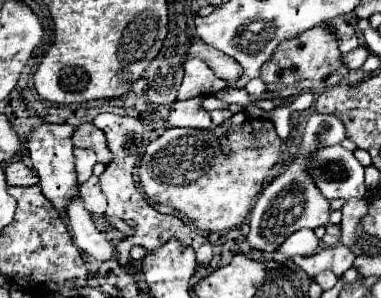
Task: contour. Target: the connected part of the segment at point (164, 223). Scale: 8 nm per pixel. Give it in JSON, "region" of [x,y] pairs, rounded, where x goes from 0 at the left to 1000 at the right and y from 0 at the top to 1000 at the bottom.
{"region":[[[257,383],[247,396],[247,423],[257,423],[283,470],[283,497],[299,517],[299,537],[278,557],[278,570],[262,591],[262,624],[268,644],[283,671],[283,698],[268,725],[268,738],[289,745],[289,738],[325,738],[346,752],[346,785],[325,792],[310,805],[304,819],[304,872],[331,893],[336,866],[341,866],[341,839],[352,819],[378,826],[383,839],[415,832],[425,826],[425,812],[436,812],[441,799],[467,799],[483,826],[504,826],[514,846],[514,872],[530,893],[546,893],[556,872],[556,819],[546,812],[541,792],[530,792],[525,779],[514,779],[499,752],[483,752],[467,725],[451,718],[420,718],[415,705],[404,705],[373,644],[362,644],[357,611],[352,611],[352,564],[367,550],[373,523],[378,523],[378,477],[373,477],[373,443],[378,423],[362,396],[341,396],[341,389],[304,389],[304,383]]]}

